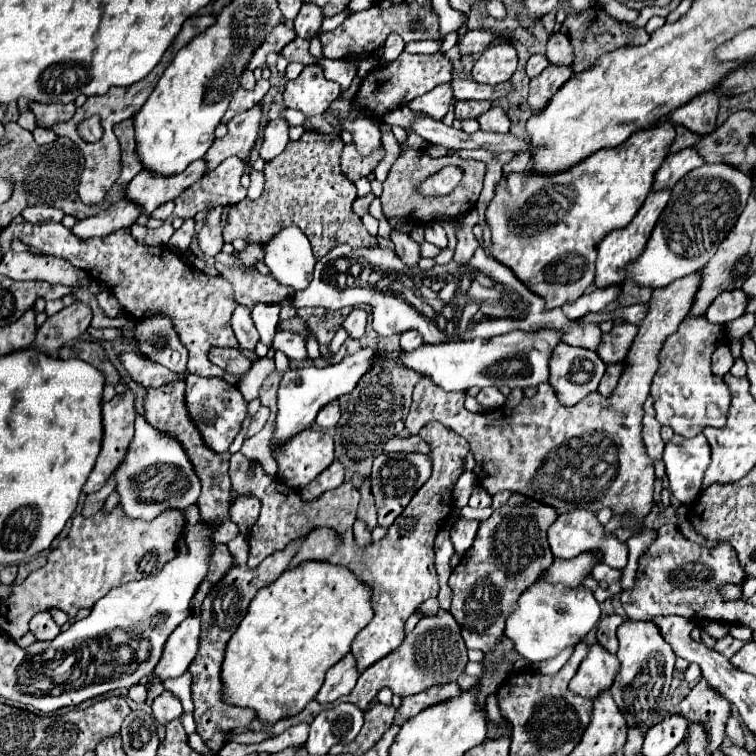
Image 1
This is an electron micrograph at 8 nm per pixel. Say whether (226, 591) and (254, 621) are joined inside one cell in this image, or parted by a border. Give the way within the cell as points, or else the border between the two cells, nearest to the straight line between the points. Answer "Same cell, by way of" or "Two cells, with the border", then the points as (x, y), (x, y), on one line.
Two cells, with the border (221, 694), (220, 671), (230, 637), (236, 632), (238, 625), (246, 616), (249, 604), (256, 596), (256, 593), (276, 581), (287, 570)

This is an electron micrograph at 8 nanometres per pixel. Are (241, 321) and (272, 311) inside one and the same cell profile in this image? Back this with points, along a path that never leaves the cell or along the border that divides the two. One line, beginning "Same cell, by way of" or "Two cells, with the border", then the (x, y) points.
Two cells, with the border (251, 310), (251, 316), (254, 325), (258, 330), (260, 341)

